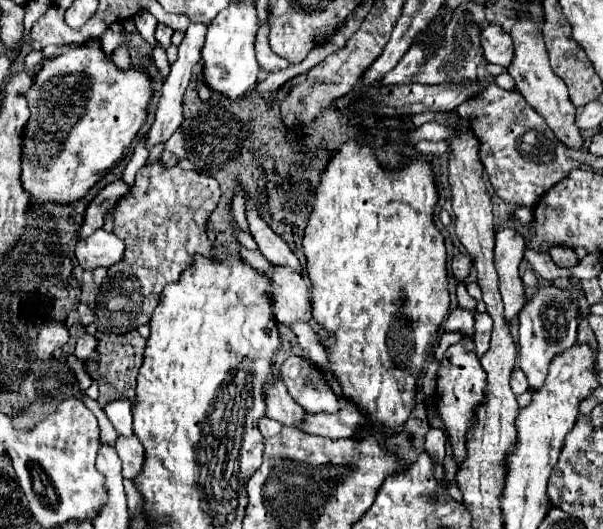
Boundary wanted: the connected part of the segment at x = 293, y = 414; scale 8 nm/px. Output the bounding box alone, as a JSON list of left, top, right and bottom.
[263,376,305,426]

